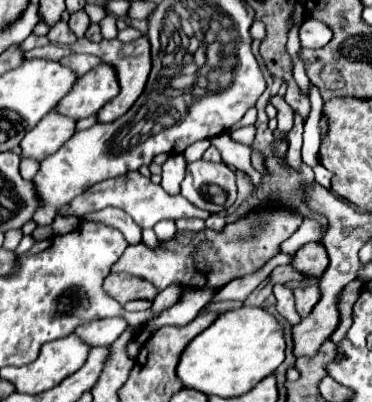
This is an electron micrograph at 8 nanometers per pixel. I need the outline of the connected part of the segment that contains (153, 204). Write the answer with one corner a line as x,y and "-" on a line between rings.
138,170
134,172
128,172
128,174
122,174
122,176
116,176
116,178
108,178
104,182
98,182
96,186
90,186
90,190
86,190
80,198
74,198
68,206
62,206
60,212
62,214
68,214
68,216
84,216
84,214
90,214
90,212
98,212
106,206
116,206
116,208
122,208
124,212
128,212
134,222
140,226
140,228
154,228
156,222
164,220
164,218
172,218
172,220
178,220
179,218
202,218
206,220
210,214
208,210
200,210
196,206
192,206
186,198
182,198
180,194
174,198
170,196
168,192
162,190
162,186
156,186
150,182
150,178
142,176

